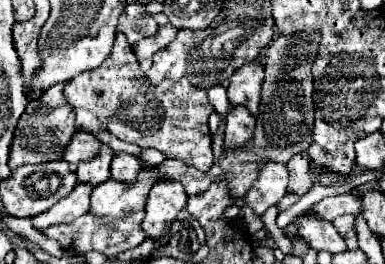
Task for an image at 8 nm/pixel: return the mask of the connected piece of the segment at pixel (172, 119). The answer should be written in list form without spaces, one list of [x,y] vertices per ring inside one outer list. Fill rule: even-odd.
[[[117,32],[109,58],[97,70],[89,70],[73,78],[73,82],[67,82],[65,98],[69,98],[75,108],[77,126],[85,132],[107,130],[123,142],[131,142],[141,148],[155,148],[165,154],[165,158],[179,158],[201,172],[215,164],[211,132],[207,126],[213,106],[207,92],[189,84],[187,78],[177,82],[165,80],[157,86],[145,82],[137,56],[123,32]]]

